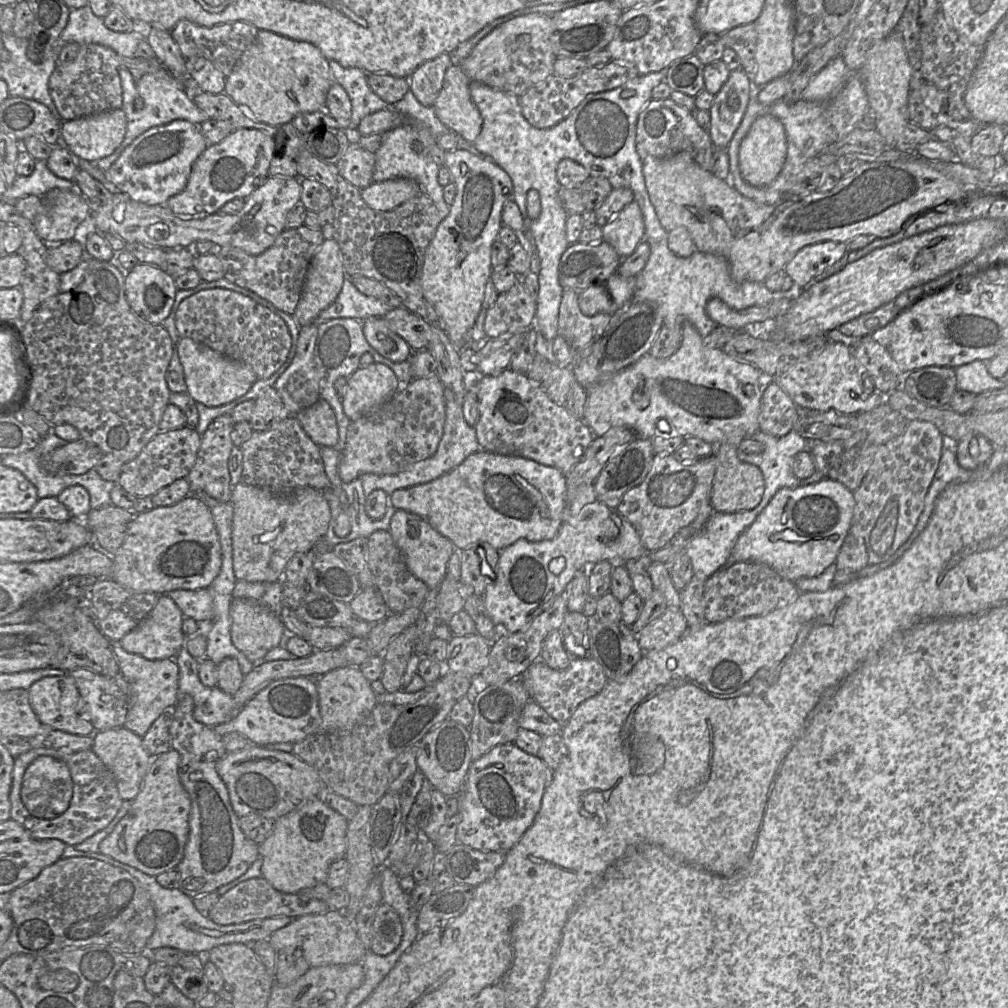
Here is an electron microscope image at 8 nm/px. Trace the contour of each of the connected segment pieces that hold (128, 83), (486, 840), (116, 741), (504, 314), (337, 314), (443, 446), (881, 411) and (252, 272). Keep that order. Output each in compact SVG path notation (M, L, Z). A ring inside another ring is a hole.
M163 65L155 72L144 74L136 83L131 72L125 66L120 66L118 68L118 74L122 87L123 102L121 109L126 115L127 129L124 140L111 155L90 162L103 172L111 167L135 138L148 129L156 126L163 126L175 120L186 120L192 124L201 125L209 119L209 117L194 104L192 93L185 88L185 84L182 80L171 75ZM137 97L142 98L144 102L144 107L141 110L135 110L133 107L133 101Z
M515 743L497 745L471 762L458 799L461 822L457 827L457 842L480 851L509 851L532 825L541 808L545 790L553 779L553 771L537 755L532 755Z
M124 726L96 731L92 750L113 773L122 800L132 801L139 793L153 757L143 746L142 737Z
M518 280L510 290L499 293L495 303L487 309L484 331L486 337L494 339L504 334L525 332L535 324L536 300L527 291L522 280Z
M345 277L337 299L319 314L317 321L325 322L337 318L353 318L362 322L372 316L383 317L392 309L395 308L361 293L351 282L351 279Z
M453 400L447 401L446 420L444 424L444 434L436 453L423 461L417 462L406 470L393 475L364 474L360 477L363 490L368 496L374 490L383 490L390 496L395 490L408 488L418 484L430 482L448 473L459 466L468 456L482 450L477 441L475 427L471 427L465 421L463 406L457 405Z
M887 401L882 402L874 409L857 413L857 431L849 438L843 440L814 440L809 443L809 451L815 463L816 471L821 472L825 478L842 483L852 492L856 490L866 476L877 449L886 442L900 436L908 426L908 420L899 412L894 411Z
M302 225L282 231L274 243L258 255L248 254L240 248L215 245L212 253L221 261L226 280L255 292L279 310L293 316L301 297L310 261L324 240L320 229Z

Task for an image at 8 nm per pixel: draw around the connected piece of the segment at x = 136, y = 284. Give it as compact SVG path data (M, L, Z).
M138 263L125 276L125 294L141 319L161 324L170 314L177 292L175 277L163 269Z

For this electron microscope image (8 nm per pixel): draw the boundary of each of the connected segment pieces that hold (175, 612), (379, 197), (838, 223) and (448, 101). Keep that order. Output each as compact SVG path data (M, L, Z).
M167 594L159 595L150 613L119 642L127 652L138 654L148 660L175 659L187 640L182 632L183 618L184 615L180 608Z
M408 178L373 182L361 189L365 203L376 211L391 211L407 200L421 194L417 183Z
M686 151L665 158L647 156L642 159L645 185L662 227L671 231L685 227L696 250L725 257L730 274L736 282L764 282L772 273L784 269L786 264L803 247L824 241L847 243L859 235L885 238L899 232L911 218L943 206L954 207L980 195L990 195L993 190L966 186L936 170L928 160L914 155L897 160L874 160L859 165L842 176L829 191L813 191L804 195L788 195L774 205L756 202L739 193L729 180L716 177L702 169Z
M454 61L447 69L442 89L436 98L433 109L439 120L456 133L464 144L473 145L481 132L483 119L470 95L470 79L462 69L460 62Z

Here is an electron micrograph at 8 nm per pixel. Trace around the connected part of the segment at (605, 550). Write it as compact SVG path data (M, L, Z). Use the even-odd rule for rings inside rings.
M596 501L585 505L576 516L569 516L565 512L565 520L553 539L530 542L521 538L499 551L496 579L486 586L483 595L484 606L490 619L498 628L498 633L524 631L538 615L551 606L578 570L588 569L593 564L605 560L610 561L612 565L636 560L647 553L638 533L625 516L617 508L610 508Z

